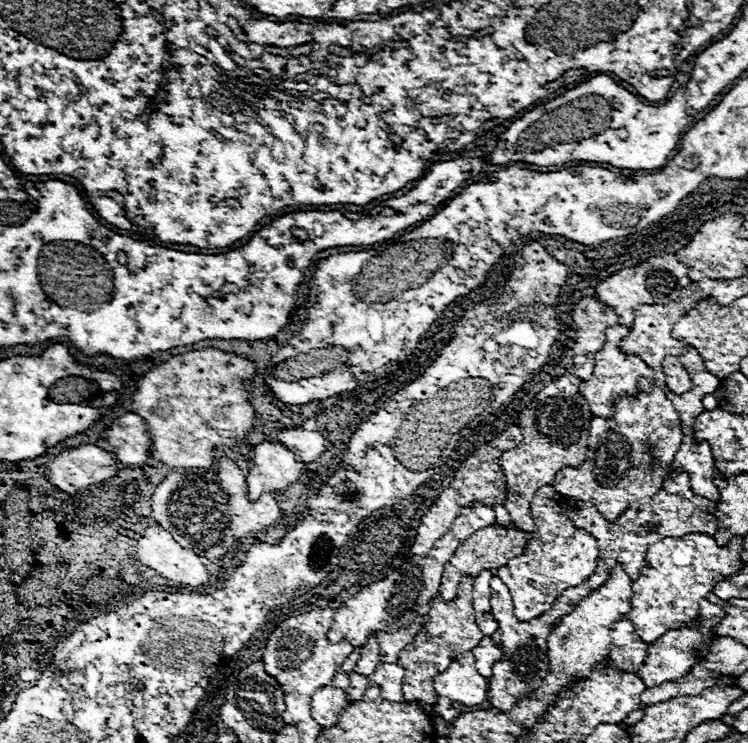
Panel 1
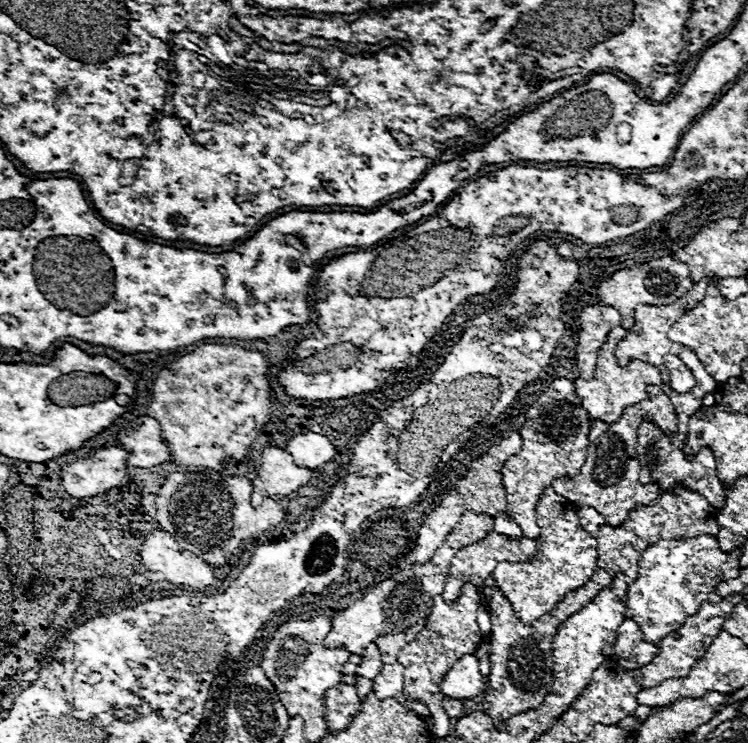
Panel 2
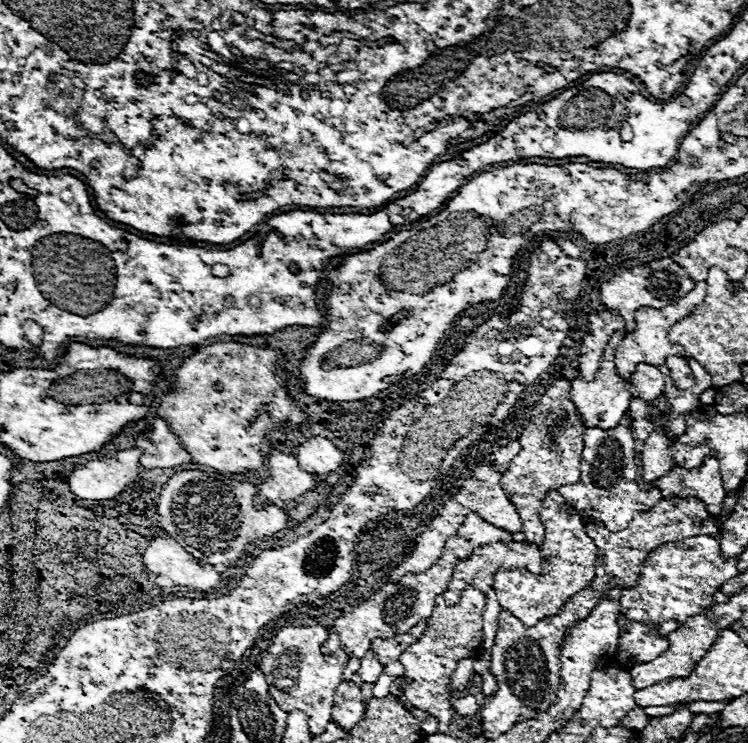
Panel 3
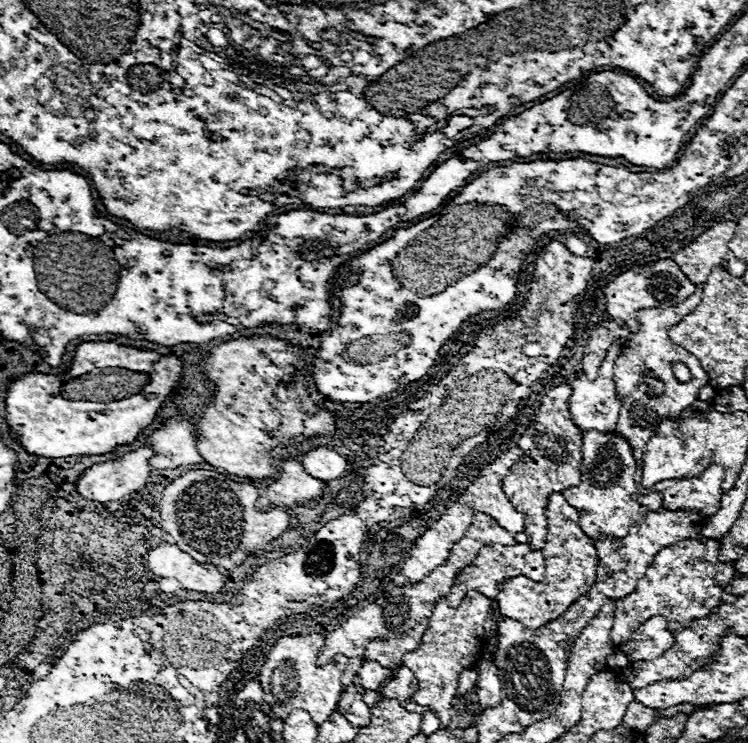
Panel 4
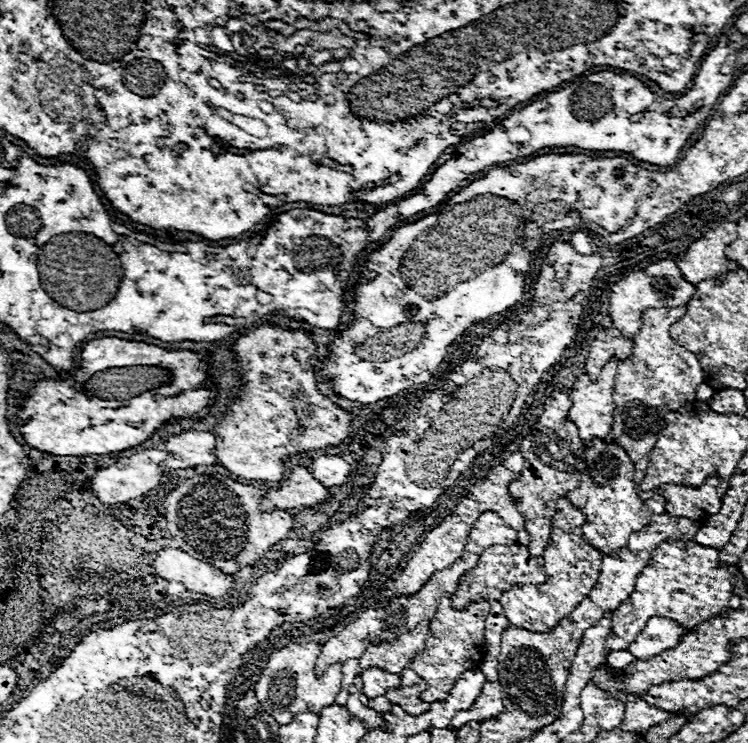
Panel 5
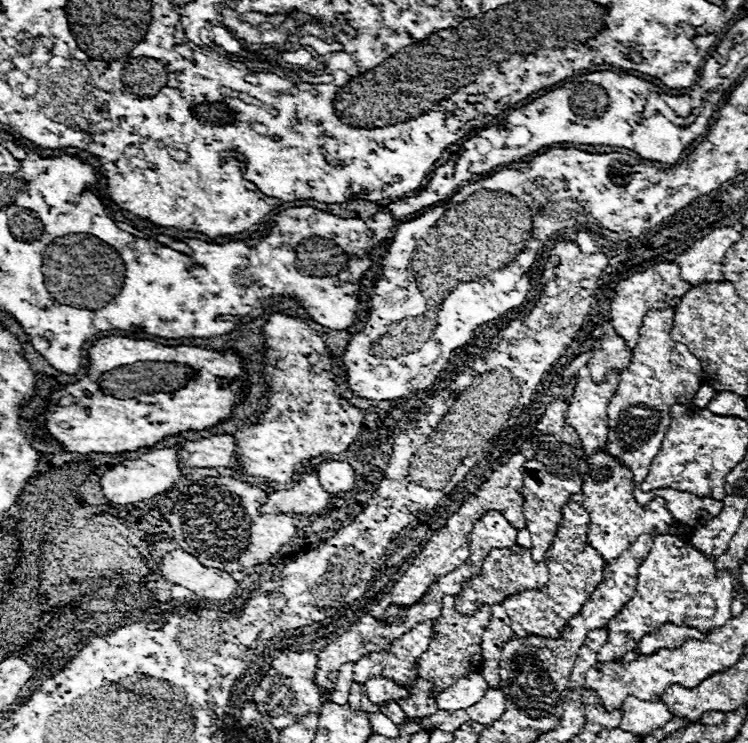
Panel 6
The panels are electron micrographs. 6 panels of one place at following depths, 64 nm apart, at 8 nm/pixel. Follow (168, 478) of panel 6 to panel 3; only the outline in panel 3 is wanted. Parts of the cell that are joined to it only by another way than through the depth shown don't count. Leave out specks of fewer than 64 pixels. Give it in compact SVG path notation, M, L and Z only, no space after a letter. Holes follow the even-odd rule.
M130 448L130 450L118 450L112 456L104 456L102 460L88 460L84 464L80 464L76 470L72 470L72 474L68 476L68 488L74 496L82 498L82 500L112 500L116 498L126 486L132 486L140 474L140 450Z

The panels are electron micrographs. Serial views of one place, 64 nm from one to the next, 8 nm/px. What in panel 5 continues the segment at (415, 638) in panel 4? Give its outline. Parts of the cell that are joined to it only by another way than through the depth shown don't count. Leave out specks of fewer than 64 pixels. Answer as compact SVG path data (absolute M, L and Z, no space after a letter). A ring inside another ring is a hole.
M420 622L414 630L402 634L400 638L392 640L392 642L382 642L376 646L368 646L368 650L360 656L360 664L358 664L358 674L370 666L380 666L386 672L392 674L400 674L408 662L420 652L424 650L424 642L428 638L428 622Z

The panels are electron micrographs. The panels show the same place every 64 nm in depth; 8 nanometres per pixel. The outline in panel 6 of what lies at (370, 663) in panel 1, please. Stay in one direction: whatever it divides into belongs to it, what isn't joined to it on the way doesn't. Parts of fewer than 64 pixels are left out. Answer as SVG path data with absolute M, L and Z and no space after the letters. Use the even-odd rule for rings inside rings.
M368 678L364 684L364 694L372 704L382 704L386 700L406 698L406 690L390 678Z

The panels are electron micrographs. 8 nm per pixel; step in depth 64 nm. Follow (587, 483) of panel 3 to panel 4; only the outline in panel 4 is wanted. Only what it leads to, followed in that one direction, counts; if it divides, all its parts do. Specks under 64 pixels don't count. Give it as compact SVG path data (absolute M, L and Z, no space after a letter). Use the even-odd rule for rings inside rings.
M590 430L584 434L584 446L582 446L582 476L580 486L572 486L568 490L562 490L562 496L570 506L574 506L580 514L580 528L594 540L596 534L606 532L616 538L624 538L628 534L628 528L646 512L658 510L662 506L662 494L640 494L634 482L636 474L636 460L632 454L632 446L628 440L620 438L620 434L596 434L596 430Z

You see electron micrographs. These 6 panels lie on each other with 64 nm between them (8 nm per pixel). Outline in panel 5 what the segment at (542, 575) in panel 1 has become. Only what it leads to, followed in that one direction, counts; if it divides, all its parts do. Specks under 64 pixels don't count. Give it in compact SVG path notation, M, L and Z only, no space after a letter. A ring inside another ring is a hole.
M558 498L556 514L552 518L550 544L544 550L544 566L548 574L544 586L536 584L512 586L500 598L504 614L512 626L522 626L532 632L550 632L590 594L592 586L598 582L602 556L594 546L590 546L584 540L582 524L584 524L584 514L576 510L566 498Z

